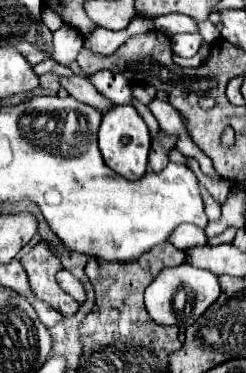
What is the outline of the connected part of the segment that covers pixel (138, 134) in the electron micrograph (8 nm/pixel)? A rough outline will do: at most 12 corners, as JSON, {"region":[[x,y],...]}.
{"region":[[131,105],[103,115],[105,165],[129,181],[145,173],[149,129]]}

